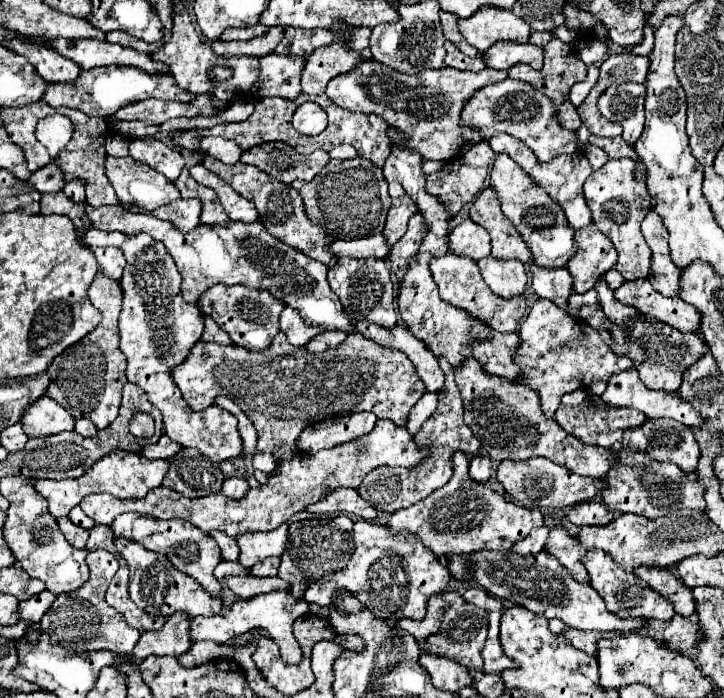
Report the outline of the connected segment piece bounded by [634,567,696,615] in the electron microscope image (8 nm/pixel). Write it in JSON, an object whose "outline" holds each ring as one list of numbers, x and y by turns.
{"outline":[[636,567,634,573,644,579,654,591,664,595,674,603,676,613,680,615,692,615,696,605,692,597,692,589,688,589,674,573,662,567]]}

